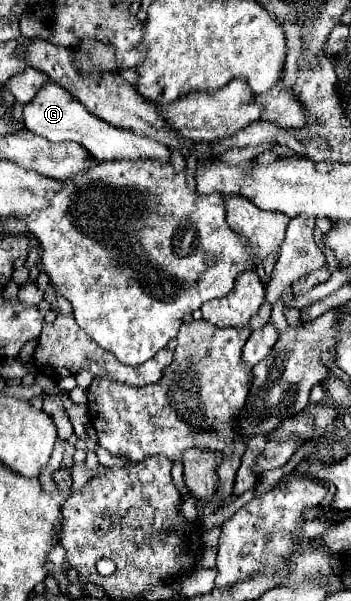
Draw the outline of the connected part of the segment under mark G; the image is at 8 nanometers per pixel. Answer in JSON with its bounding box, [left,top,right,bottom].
[23,78,171,162]

